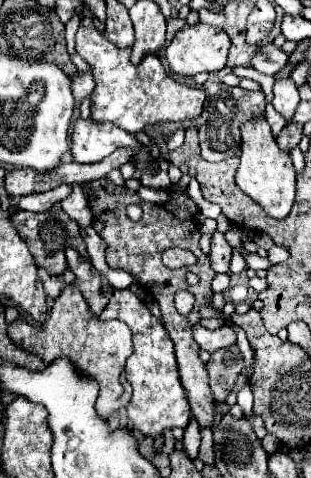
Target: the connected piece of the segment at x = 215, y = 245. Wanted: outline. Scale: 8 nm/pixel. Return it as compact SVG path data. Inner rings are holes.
M214 233L212 235L212 251L210 251L210 265L216 273L228 273L228 265L230 265L230 257L232 257L232 247L226 243L222 233Z

